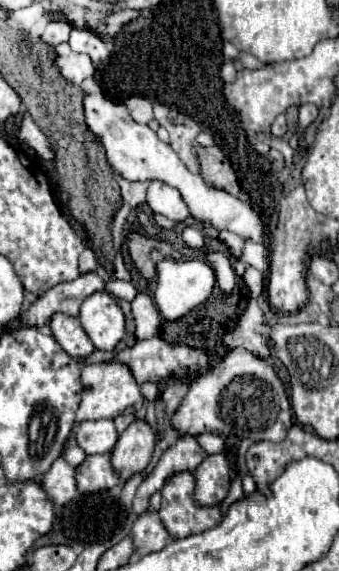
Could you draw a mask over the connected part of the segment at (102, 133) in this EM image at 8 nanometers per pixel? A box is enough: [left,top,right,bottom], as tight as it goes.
[83,89,265,241]

